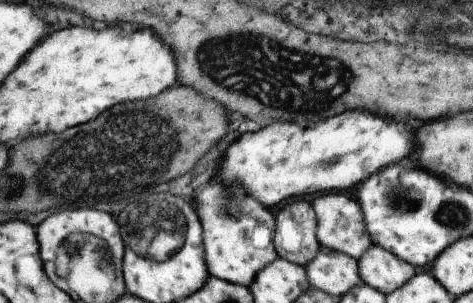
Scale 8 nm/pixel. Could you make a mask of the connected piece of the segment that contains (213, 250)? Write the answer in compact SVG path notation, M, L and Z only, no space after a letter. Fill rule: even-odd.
M212 180L198 196L198 216L202 225L205 261L213 277L249 287L255 276L279 257L273 238L276 219L268 208L246 198L242 188L234 188L236 196L230 196L228 188L222 188L218 180Z

